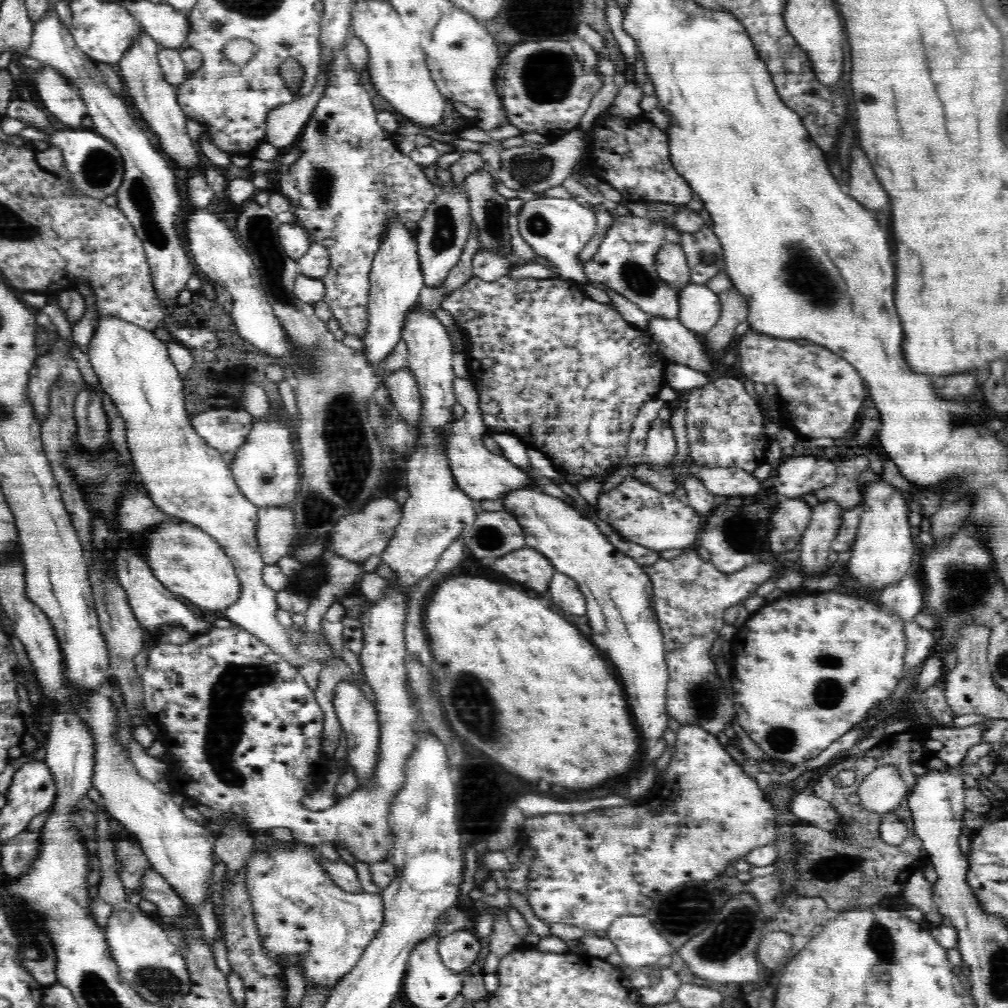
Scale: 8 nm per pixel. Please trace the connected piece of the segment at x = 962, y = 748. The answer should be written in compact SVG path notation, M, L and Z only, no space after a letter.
M983 722L964 728L932 727L928 728L927 736L944 743L944 747L936 752L937 757L950 767L957 768L964 760L968 749L981 741L983 730L986 727Z

